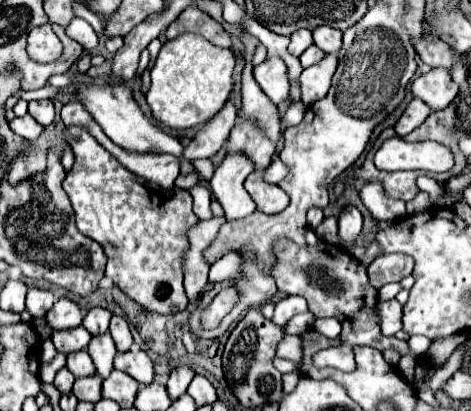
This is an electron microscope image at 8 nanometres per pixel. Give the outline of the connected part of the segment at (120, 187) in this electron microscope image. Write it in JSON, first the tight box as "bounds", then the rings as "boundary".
{"bounds":[63,125,197,315],"boundary":[[[69,125],[65,127],[65,141],[71,145],[75,153],[75,163],[73,169],[67,173],[63,181],[63,189],[67,191],[73,211],[75,211],[75,221],[81,233],[87,237],[95,239],[105,255],[107,255],[107,269],[105,275],[113,279],[113,283],[129,295],[133,301],[137,301],[141,307],[147,311],[155,311],[161,315],[171,315],[185,311],[189,301],[183,291],[183,255],[189,249],[187,241],[187,231],[197,225],[197,215],[191,209],[191,195],[189,191],[177,189],[177,195],[167,199],[161,195],[161,205],[159,205],[159,193],[153,189],[147,189],[137,181],[137,175],[133,175],[129,169],[125,169],[105,147],[97,143],[97,139],[81,125]]]}

